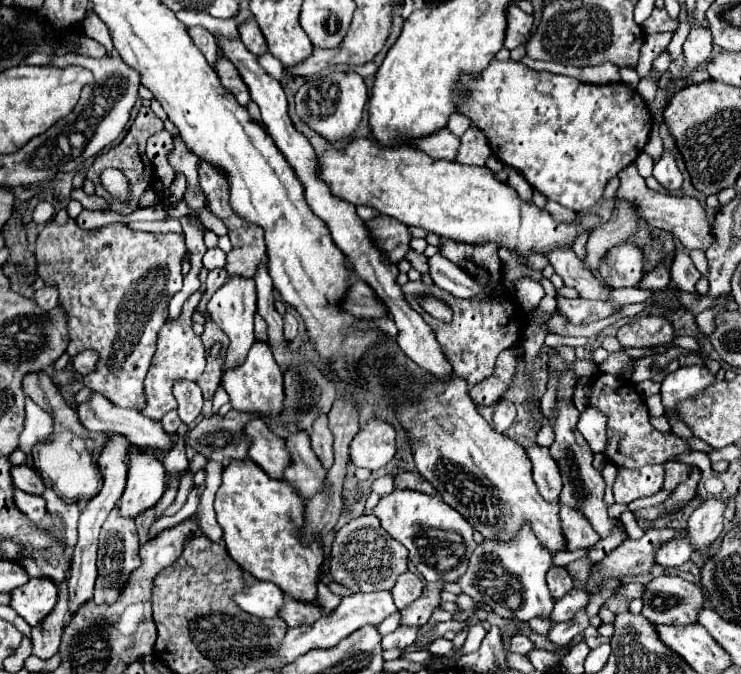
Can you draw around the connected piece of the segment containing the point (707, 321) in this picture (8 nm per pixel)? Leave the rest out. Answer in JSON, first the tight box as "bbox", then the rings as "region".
{"bbox":[695,307,725,335],"region":[[[715,307],[715,309],[703,311],[703,313],[699,313],[699,315],[695,317],[695,321],[697,321],[699,329],[703,331],[703,335],[709,335],[709,333],[713,331],[713,319],[715,319],[715,315],[717,315],[719,311],[723,311],[723,309],[725,309],[725,307]]]}

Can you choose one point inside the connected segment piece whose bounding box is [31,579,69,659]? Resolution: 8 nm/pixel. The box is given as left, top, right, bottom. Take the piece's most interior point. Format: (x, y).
(46, 636)

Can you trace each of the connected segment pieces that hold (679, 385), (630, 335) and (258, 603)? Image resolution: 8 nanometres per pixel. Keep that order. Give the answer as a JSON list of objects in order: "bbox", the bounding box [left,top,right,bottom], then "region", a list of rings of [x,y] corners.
[{"bbox":[661,365,715,439],"region":[[[703,365],[679,367],[677,371],[673,371],[671,375],[667,375],[663,379],[661,399],[663,399],[663,407],[665,407],[665,413],[667,413],[671,431],[677,437],[695,439],[691,427],[687,427],[687,423],[683,423],[683,417],[677,409],[677,403],[681,403],[685,399],[695,399],[709,385],[713,385],[713,381],[715,381],[715,375]]]},{"bbox":[617,315,675,349],"region":[[[665,315],[635,317],[617,331],[617,339],[623,349],[671,345],[673,337],[675,337],[673,323]]]},{"bbox":[235,581,285,619],"region":[[[261,581],[251,587],[245,587],[243,593],[237,593],[235,603],[243,611],[247,611],[259,619],[271,619],[271,617],[279,615],[279,609],[285,603],[285,595],[275,583]]]}]

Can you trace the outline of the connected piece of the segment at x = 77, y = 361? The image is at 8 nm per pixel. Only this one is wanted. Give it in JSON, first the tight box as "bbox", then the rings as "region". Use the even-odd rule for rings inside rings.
{"bbox":[73,351,99,377],"region":[[[83,351],[77,357],[73,357],[73,367],[75,367],[77,373],[81,373],[85,377],[91,371],[95,371],[97,361],[99,361],[99,353],[97,351]]]}

